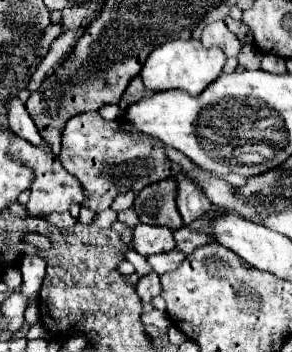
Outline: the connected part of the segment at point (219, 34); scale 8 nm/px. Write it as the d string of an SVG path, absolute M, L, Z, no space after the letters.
M215 20L205 26L205 30L201 34L201 44L203 46L219 46L227 56L237 56L241 50L241 42L225 26L223 20Z

